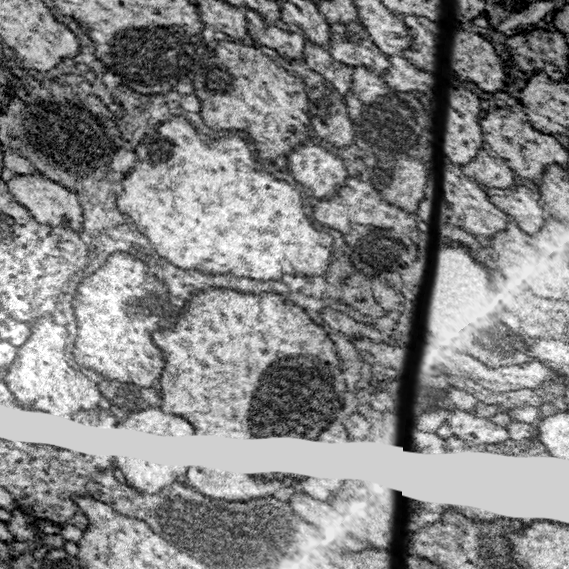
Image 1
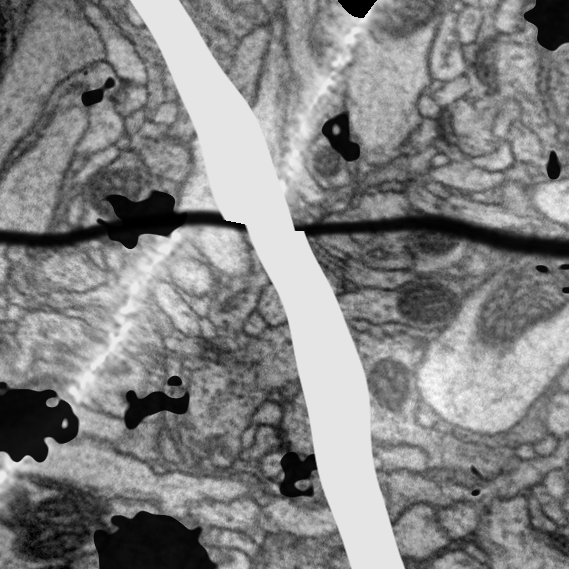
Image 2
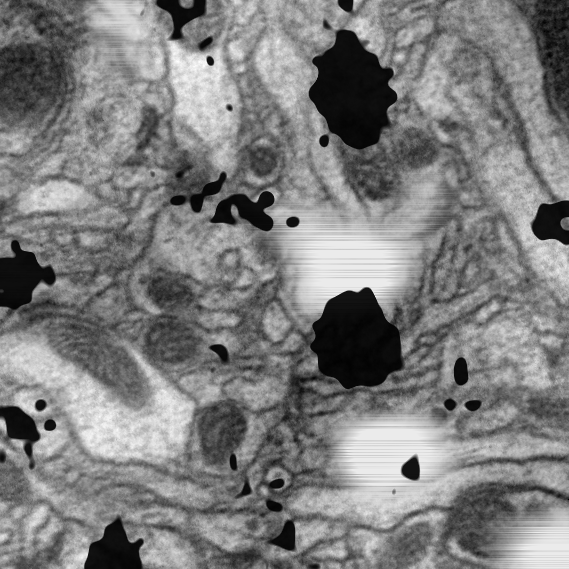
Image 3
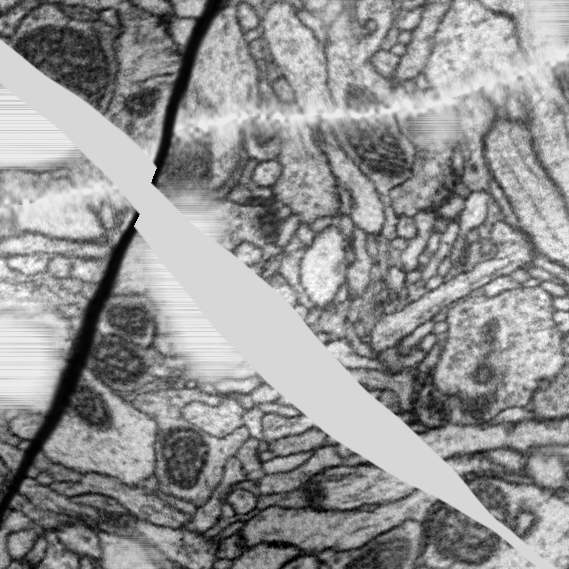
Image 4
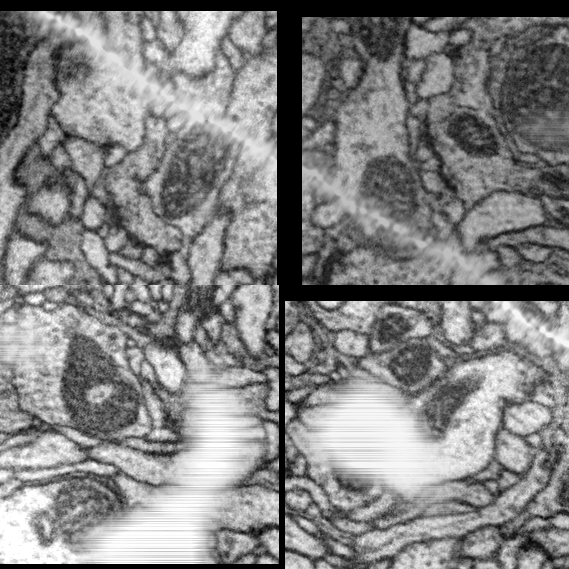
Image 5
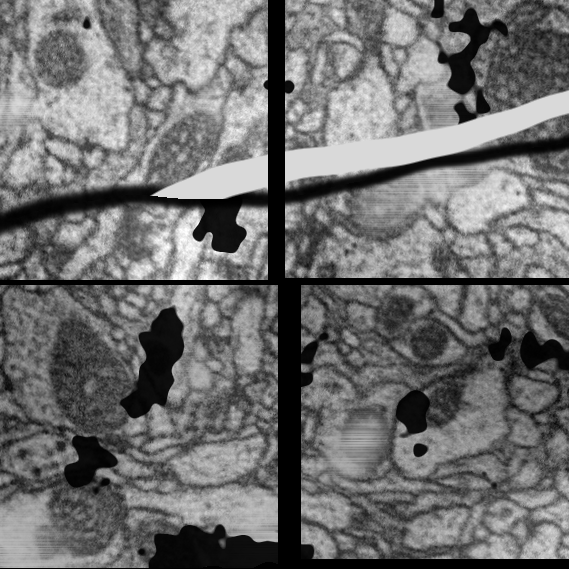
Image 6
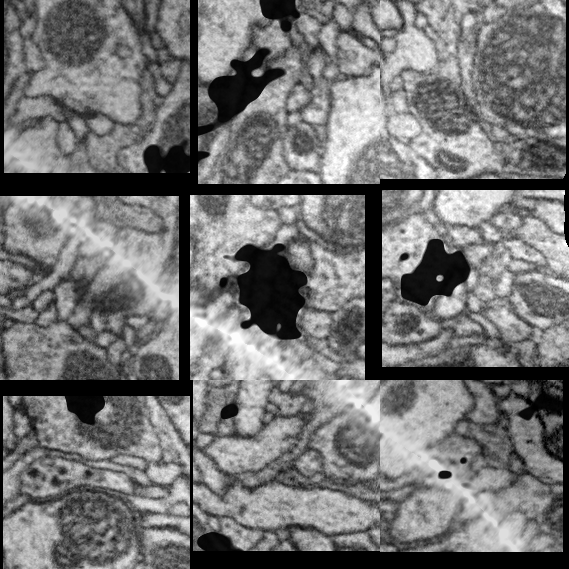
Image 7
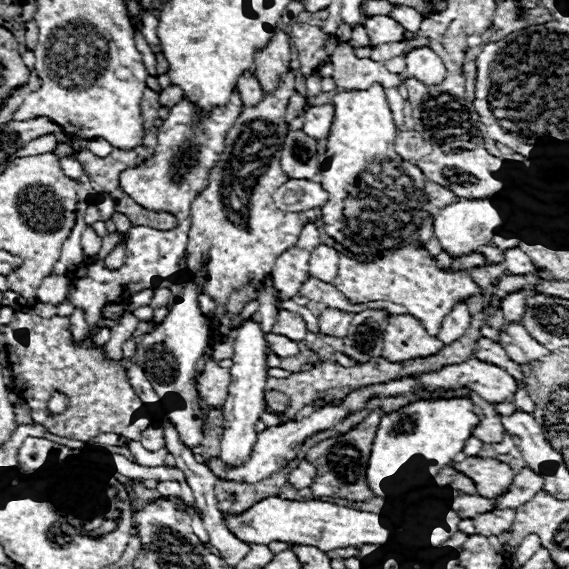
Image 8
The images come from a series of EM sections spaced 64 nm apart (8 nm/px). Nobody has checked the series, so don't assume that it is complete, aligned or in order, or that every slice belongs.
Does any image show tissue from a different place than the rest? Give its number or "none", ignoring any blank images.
1

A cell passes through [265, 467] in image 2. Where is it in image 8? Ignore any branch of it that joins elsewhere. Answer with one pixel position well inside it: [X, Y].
[303, 476]

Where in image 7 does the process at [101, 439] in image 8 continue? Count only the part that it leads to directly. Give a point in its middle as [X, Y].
[124, 460]

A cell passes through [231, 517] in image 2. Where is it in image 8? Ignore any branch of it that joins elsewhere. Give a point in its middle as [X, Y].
[316, 566]

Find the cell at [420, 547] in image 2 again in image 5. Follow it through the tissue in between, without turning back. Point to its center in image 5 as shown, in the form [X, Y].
[424, 562]

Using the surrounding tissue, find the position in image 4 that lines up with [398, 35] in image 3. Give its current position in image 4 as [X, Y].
[403, 14]

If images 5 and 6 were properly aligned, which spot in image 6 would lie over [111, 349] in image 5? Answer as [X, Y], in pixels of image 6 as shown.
[104, 340]

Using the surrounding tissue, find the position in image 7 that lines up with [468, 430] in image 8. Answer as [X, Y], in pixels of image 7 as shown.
[455, 408]

